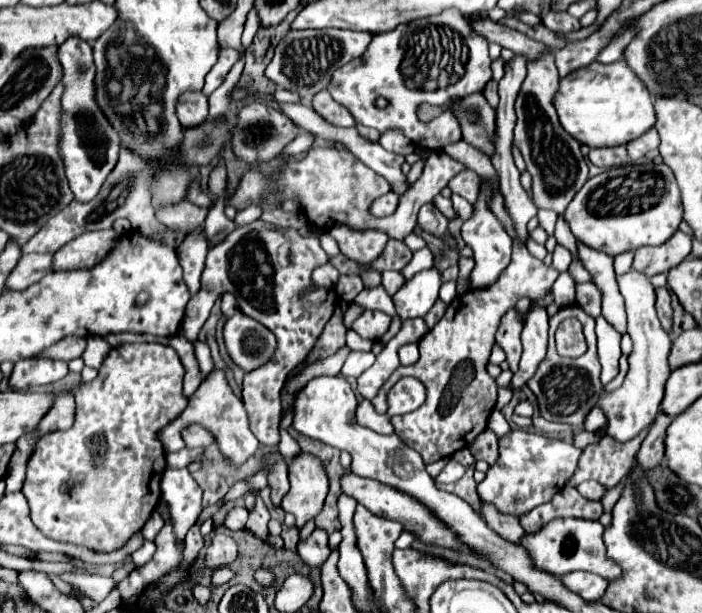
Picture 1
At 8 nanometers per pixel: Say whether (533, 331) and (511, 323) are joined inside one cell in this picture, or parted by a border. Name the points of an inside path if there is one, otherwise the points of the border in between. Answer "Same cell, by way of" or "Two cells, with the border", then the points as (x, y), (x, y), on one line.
Two cells, with the border (514, 374), (518, 371), (518, 364), (520, 361), (520, 356), (522, 355), (522, 341), (520, 336), (526, 321), (526, 314)

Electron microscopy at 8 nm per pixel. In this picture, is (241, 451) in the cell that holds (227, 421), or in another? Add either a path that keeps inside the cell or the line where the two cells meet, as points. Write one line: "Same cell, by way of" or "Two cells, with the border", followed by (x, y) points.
Same cell, by way of (238, 450)

